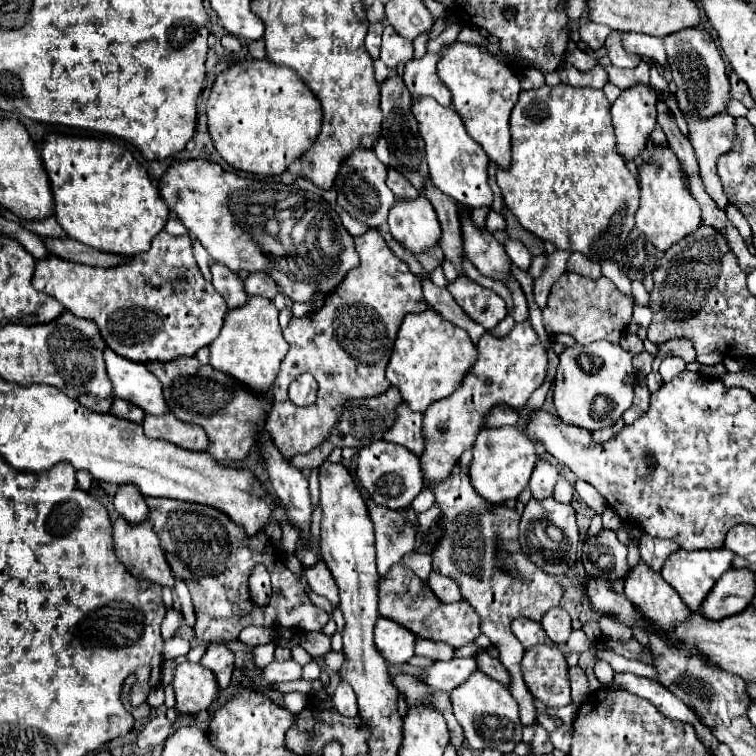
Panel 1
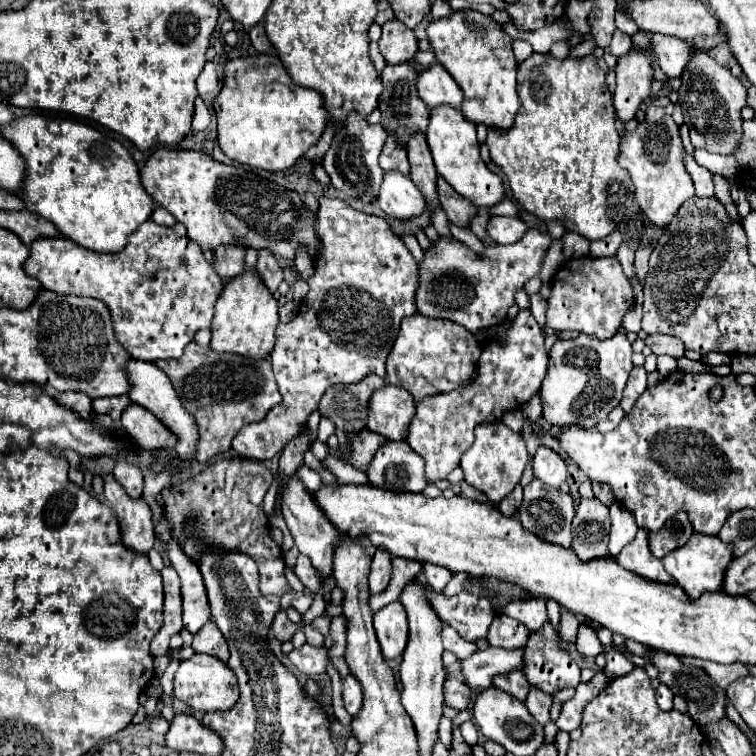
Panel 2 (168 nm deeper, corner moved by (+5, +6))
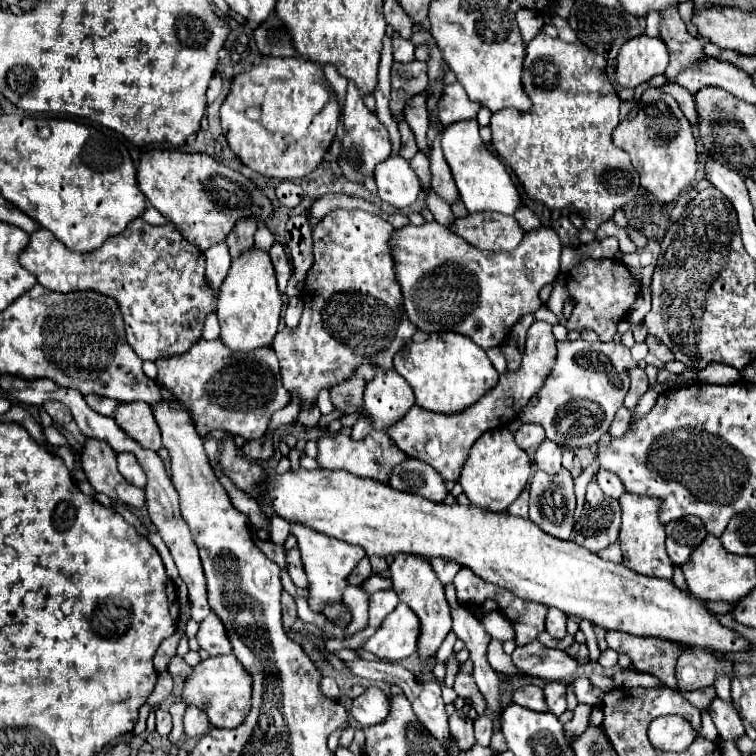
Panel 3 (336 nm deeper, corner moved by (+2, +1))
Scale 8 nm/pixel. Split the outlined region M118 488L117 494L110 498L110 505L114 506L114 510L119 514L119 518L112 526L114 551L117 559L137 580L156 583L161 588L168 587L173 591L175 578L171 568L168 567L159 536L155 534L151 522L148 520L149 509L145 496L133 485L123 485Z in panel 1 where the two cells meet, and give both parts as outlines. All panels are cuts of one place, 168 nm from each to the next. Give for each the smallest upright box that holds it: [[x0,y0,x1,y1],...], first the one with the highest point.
[[110,485,148,525],[112,518,175,591]]

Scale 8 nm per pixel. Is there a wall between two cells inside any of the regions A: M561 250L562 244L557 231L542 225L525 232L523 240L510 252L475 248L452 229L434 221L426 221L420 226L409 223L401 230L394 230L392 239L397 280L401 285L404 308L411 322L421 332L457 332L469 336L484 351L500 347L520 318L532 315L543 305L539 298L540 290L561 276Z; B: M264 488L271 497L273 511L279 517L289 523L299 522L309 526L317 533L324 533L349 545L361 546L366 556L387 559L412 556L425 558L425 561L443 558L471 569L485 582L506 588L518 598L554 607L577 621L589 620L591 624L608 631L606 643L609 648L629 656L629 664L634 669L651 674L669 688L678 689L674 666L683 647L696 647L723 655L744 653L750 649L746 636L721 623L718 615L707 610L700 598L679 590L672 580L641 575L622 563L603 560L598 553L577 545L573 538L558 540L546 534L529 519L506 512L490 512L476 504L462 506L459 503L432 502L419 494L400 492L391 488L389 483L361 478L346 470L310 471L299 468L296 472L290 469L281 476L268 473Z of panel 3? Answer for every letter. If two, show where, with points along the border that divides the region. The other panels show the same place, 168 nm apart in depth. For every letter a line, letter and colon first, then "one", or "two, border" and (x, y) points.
A: one
B: two, border (608, 632), (652, 636), (683, 646)

